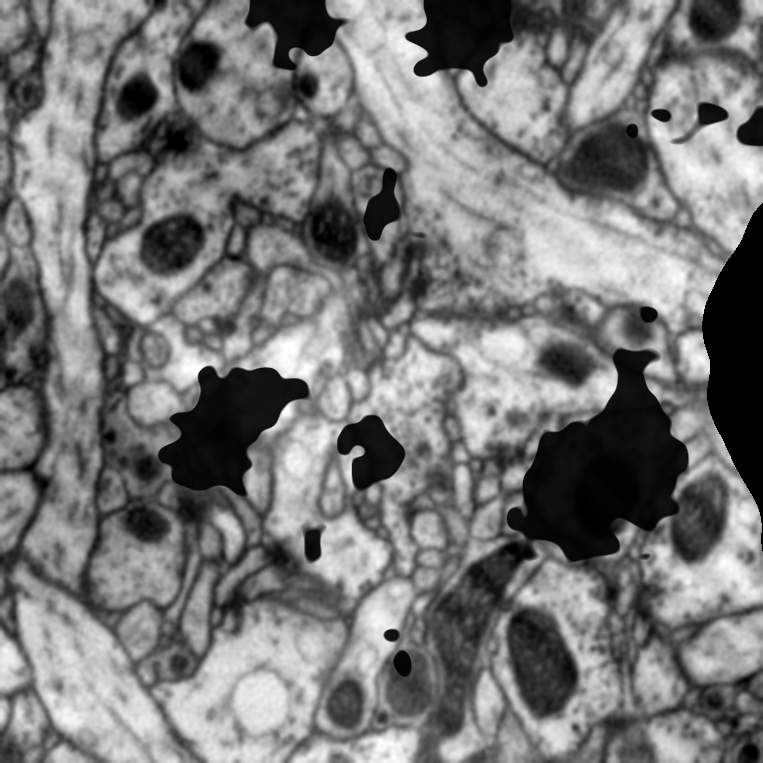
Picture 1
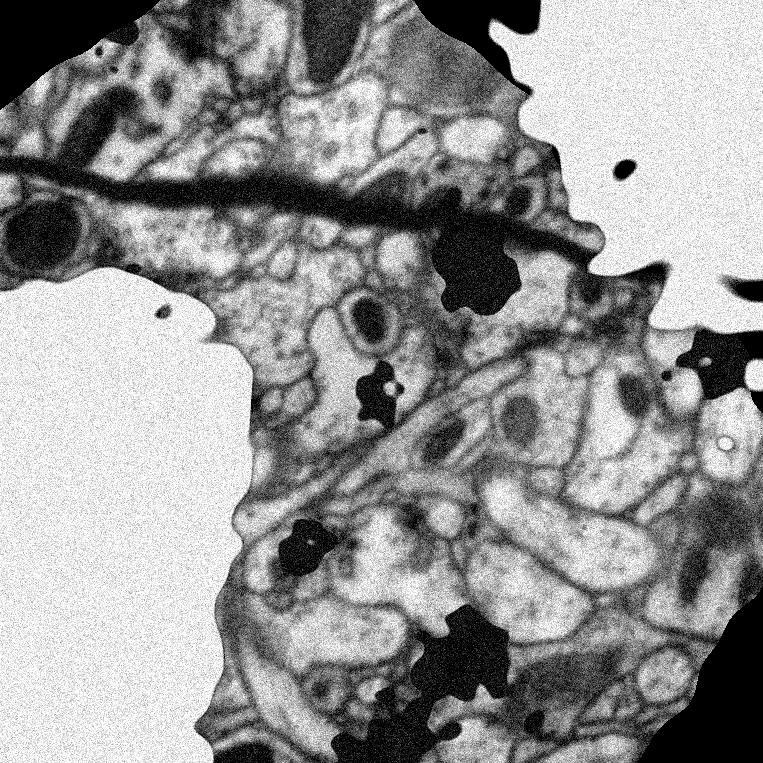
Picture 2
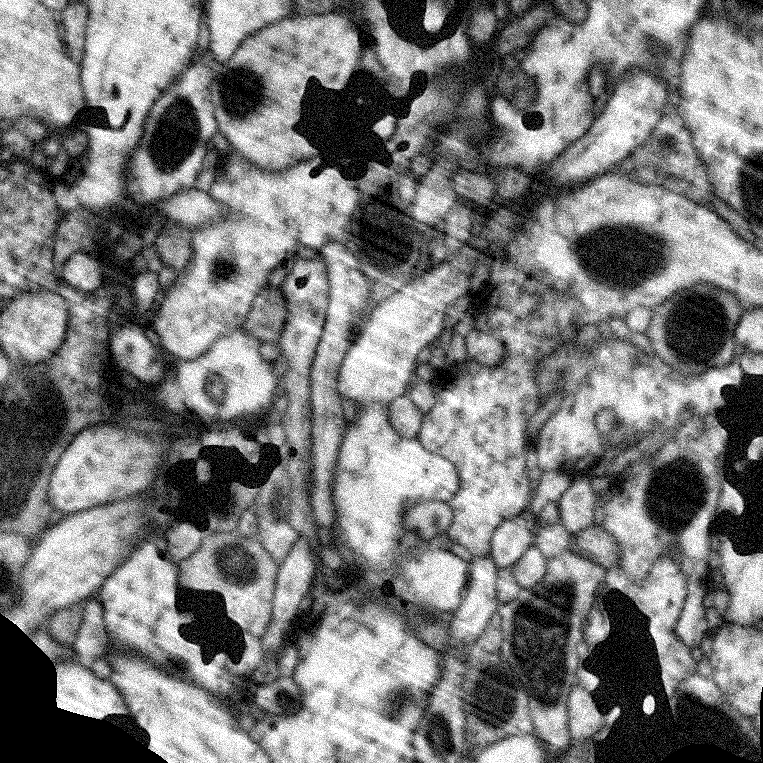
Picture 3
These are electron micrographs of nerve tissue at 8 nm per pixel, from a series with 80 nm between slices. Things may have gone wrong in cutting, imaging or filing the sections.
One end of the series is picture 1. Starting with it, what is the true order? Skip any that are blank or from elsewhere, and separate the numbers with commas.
1, 3, 2

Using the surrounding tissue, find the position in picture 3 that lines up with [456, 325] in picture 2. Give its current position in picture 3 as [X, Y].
[358, 582]

